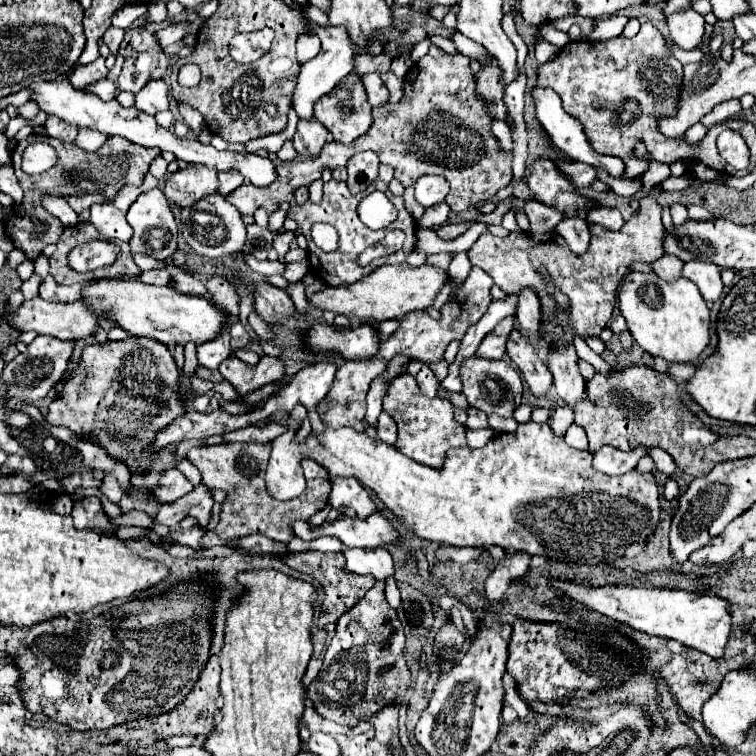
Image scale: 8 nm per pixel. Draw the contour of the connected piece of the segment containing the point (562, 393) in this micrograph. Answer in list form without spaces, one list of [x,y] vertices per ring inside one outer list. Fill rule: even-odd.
[[[575,348],[553,350],[549,354],[549,370],[553,374],[553,386],[561,400],[569,406],[587,398],[587,380],[579,372],[579,358]]]

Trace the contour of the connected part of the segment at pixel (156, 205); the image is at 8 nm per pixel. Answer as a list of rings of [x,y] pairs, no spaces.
[[[153,188],[149,192],[143,192],[127,210],[127,222],[133,228],[133,238],[129,240],[131,256],[145,254],[153,256],[157,260],[167,260],[177,250],[177,224],[173,218],[173,212],[169,208],[169,202],[165,194],[159,188]]]

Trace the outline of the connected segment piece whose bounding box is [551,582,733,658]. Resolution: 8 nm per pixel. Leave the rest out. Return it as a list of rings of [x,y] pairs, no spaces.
[[[553,582],[557,590],[565,592],[569,598],[581,602],[583,606],[597,610],[621,624],[627,624],[635,630],[673,638],[689,648],[701,650],[713,658],[721,658],[725,654],[725,646],[729,642],[729,634],[733,630],[733,616],[731,616],[731,602],[719,596],[703,596],[685,590],[649,590],[649,588],[635,588],[635,586],[601,586],[601,588],[587,588],[573,582]]]

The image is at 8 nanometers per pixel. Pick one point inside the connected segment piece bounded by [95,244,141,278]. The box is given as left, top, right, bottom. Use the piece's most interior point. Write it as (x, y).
(124, 264)

